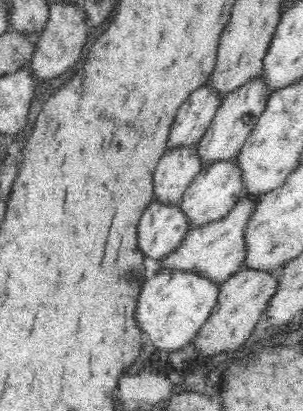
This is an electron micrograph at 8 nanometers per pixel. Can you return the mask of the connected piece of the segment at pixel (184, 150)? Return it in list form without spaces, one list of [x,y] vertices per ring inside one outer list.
[[[195,145],[167,149],[156,165],[154,172],[153,200],[166,205],[179,205],[185,190],[191,185],[195,175],[202,171]]]

